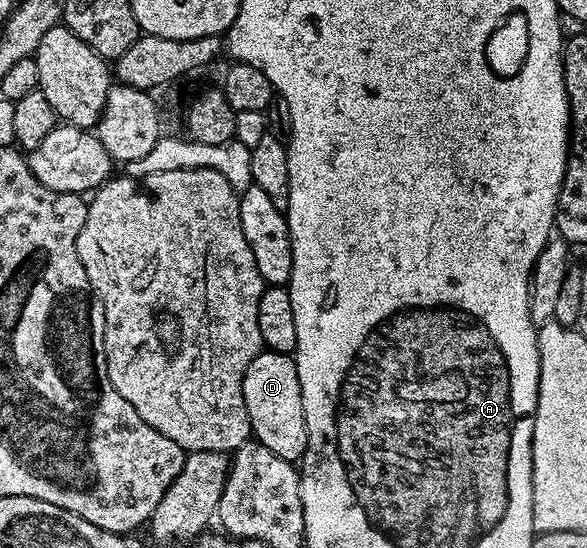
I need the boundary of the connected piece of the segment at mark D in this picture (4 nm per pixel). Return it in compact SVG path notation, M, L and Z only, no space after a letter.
M260 351L243 377L243 401L247 405L252 438L275 453L275 457L283 457L288 463L296 464L306 452L307 421L294 356L284 351Z

